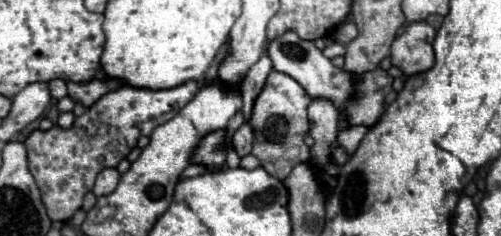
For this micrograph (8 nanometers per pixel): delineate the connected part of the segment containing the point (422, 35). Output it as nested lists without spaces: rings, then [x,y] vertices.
[[[410,22],[400,36],[392,42],[390,60],[406,76],[424,72],[434,66],[432,40],[436,30],[428,22]]]

